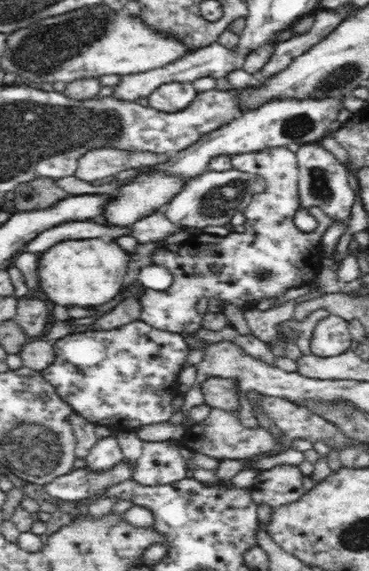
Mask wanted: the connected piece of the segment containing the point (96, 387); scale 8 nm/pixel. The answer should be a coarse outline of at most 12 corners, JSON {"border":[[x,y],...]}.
{"border":[[130,321],[66,335],[42,375],[115,431],[170,419],[192,349]]}

